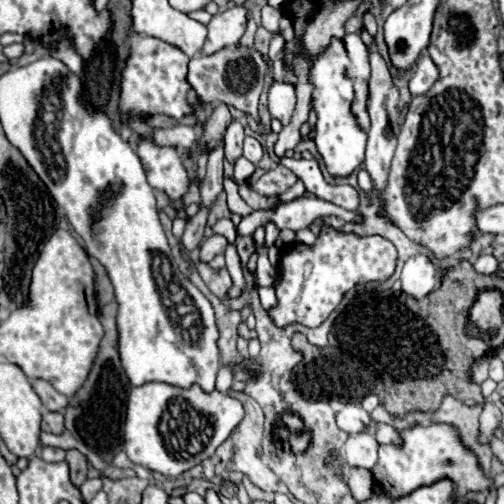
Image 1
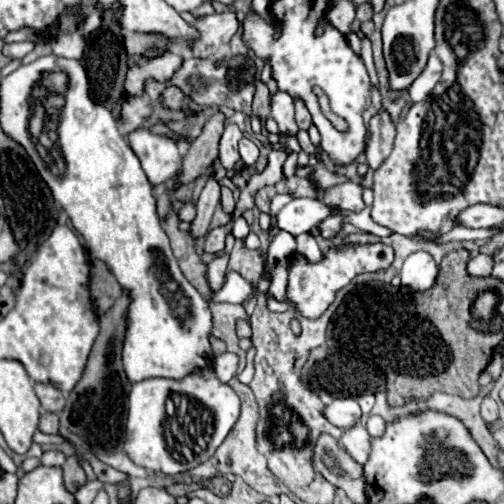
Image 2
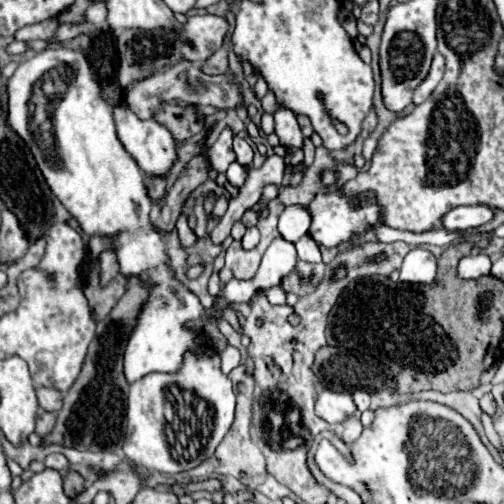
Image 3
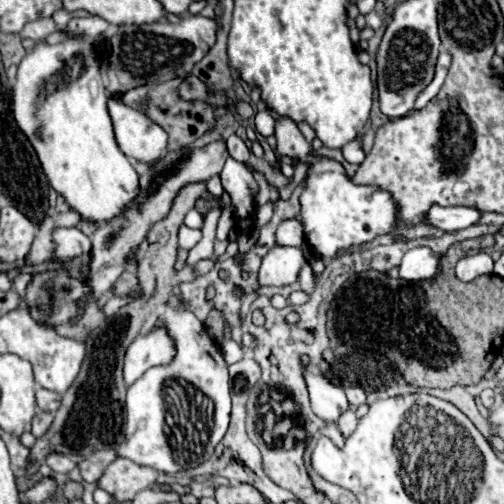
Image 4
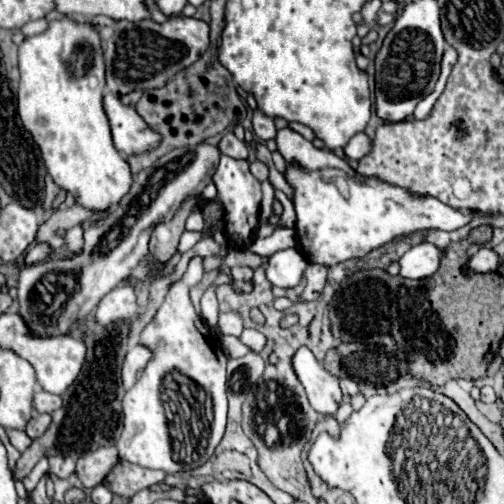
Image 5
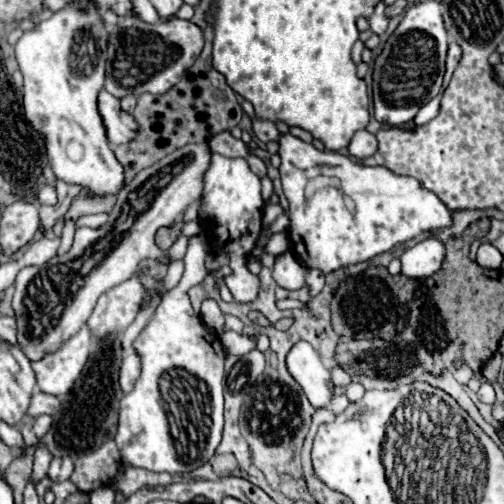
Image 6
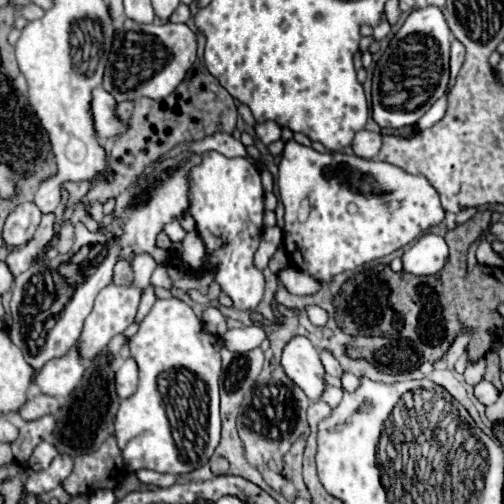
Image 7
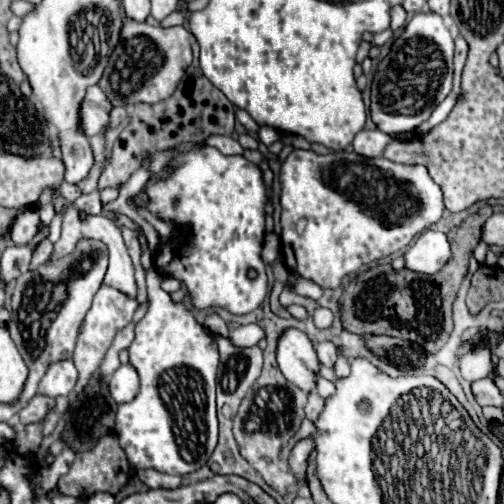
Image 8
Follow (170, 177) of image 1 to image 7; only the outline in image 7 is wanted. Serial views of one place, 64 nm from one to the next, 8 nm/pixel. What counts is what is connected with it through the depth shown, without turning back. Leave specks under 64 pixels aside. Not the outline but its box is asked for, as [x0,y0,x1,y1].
[92,88,126,140]

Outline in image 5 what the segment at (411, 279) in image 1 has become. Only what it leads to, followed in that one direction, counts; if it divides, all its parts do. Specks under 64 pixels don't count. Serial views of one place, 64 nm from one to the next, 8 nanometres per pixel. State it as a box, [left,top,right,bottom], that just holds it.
[400,242,440,280]

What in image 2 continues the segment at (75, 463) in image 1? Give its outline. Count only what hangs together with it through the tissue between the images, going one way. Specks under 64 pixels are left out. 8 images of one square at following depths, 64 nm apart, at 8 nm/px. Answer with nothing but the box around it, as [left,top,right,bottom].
[62,458,86,494]

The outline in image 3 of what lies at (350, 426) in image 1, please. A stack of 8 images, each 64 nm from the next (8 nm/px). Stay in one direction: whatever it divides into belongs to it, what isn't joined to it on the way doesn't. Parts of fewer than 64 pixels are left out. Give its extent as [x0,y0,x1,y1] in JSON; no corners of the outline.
[316,388,356,426]

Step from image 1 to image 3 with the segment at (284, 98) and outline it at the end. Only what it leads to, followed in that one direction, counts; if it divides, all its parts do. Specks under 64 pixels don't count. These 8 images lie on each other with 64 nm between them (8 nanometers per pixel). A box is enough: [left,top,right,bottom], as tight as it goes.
[274,108,304,148]

